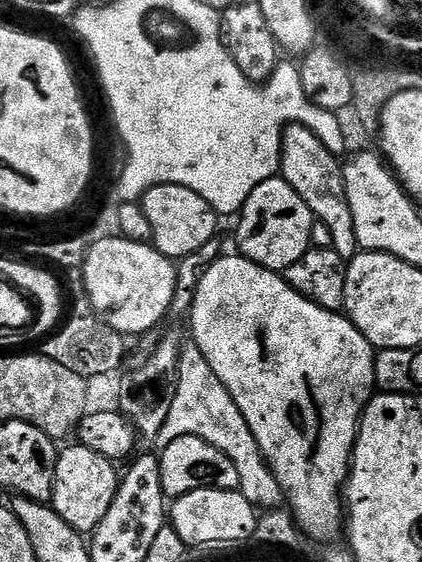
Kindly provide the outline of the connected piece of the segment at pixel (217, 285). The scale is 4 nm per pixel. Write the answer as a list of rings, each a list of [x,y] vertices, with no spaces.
[[[232,252],[226,258],[217,258],[206,270],[200,271],[197,288],[193,292],[193,305],[187,311],[189,326],[193,329],[191,340],[207,356],[207,364],[211,364],[211,372],[219,376],[223,388],[235,400],[239,412],[243,412],[243,420],[247,420],[247,428],[251,428],[251,436],[255,436],[255,444],[259,444],[262,456],[269,466],[269,471],[281,486],[281,493],[288,509],[291,511],[296,524],[304,533],[325,538],[343,526],[343,487],[349,477],[353,446],[357,443],[357,428],[362,413],[369,404],[369,399],[375,390],[373,363],[375,361],[375,347],[355,328],[344,313],[335,310],[325,310],[319,304],[307,300],[295,288],[285,282],[278,271],[268,270],[255,264],[250,258],[242,258],[240,253]]]

